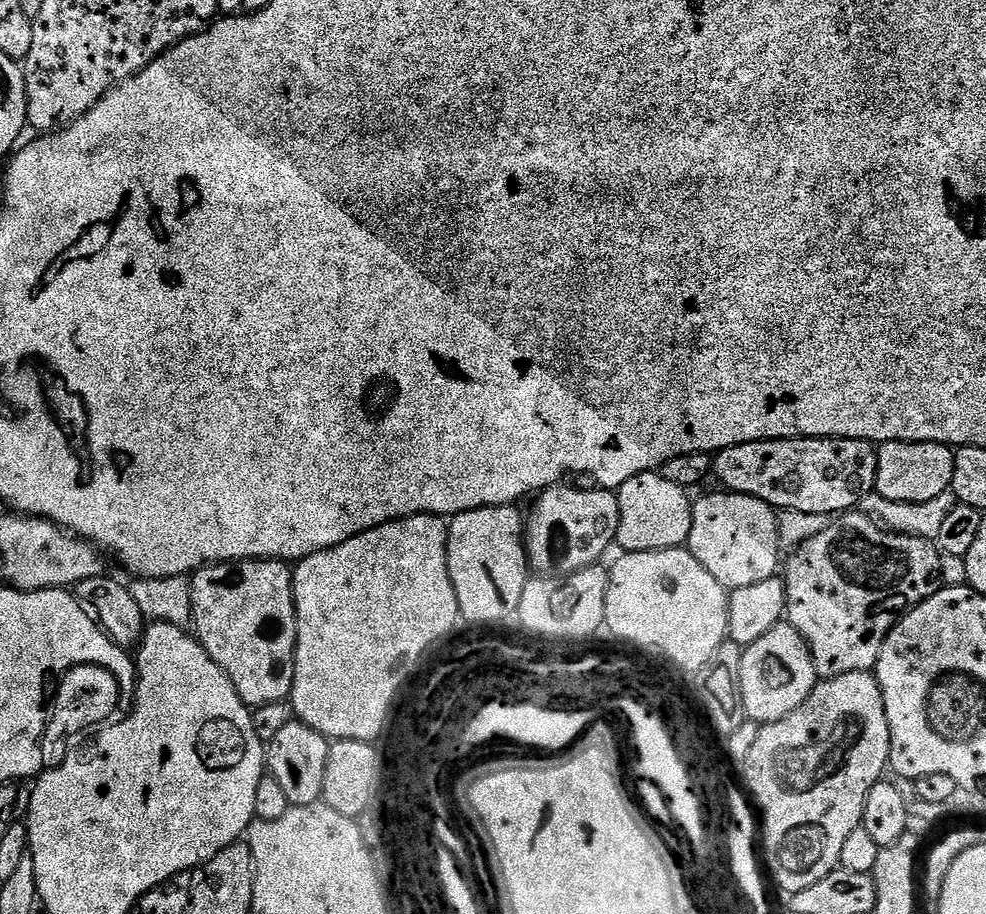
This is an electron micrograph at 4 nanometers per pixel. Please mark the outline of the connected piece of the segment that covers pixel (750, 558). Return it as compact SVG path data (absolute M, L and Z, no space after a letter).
M719 491L693 503L690 538L686 545L688 551L703 568L714 574L725 590L754 586L754 582L766 582L766 578L777 575L782 564L777 509L754 496Z

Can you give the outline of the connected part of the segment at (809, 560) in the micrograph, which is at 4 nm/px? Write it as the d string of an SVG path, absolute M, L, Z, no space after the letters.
M853 510L837 515L823 530L818 534L814 534L814 538L802 542L789 556L792 557L789 560L787 557L786 563L782 568L782 579L786 586L786 598L788 599L786 620L787 623L793 624L802 634L802 638L808 644L808 649L812 655L812 661L816 667L816 675L825 680L834 678L838 674L872 672L880 657L884 640L888 637L888 631L896 625L901 615L915 608L916 605L921 604L926 598L930 598L938 591L937 585L932 585L934 582L937 583L941 558L941 553L938 551L935 543L925 540L922 536L907 536L902 532L893 532L863 510Z

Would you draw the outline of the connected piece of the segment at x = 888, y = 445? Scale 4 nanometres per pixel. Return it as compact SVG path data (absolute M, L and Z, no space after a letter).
M887 440L886 443L879 445L876 453L875 495L890 502L907 504L930 502L930 498L938 498L938 494L951 489L955 457L955 451L946 444Z

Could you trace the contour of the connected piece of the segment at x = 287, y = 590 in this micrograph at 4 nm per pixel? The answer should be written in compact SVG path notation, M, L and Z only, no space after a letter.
M238 560L231 564L209 564L206 568L199 568L191 573L192 583L192 621L196 626L194 635L202 647L214 658L214 662L228 675L234 690L242 698L242 702L249 706L259 706L270 702L282 702L292 695L294 686L294 666L296 665L296 599L292 593L293 569L283 560Z

